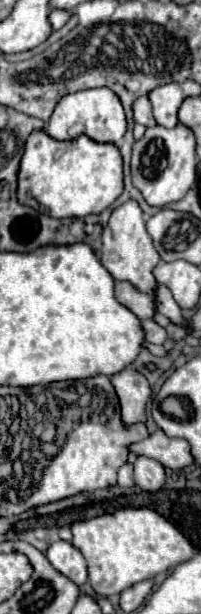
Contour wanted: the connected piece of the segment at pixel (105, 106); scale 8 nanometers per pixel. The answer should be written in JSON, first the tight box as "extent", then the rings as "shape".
{"extent":[46,88,126,144],"shape":[[[92,88],[92,90],[80,90],[74,94],[66,94],[54,108],[48,124],[46,124],[46,134],[52,136],[54,140],[66,140],[66,130],[76,124],[84,124],[84,134],[100,144],[114,144],[120,142],[124,132],[126,132],[126,118],[124,118],[124,108],[118,100],[118,96],[110,88]]]}

